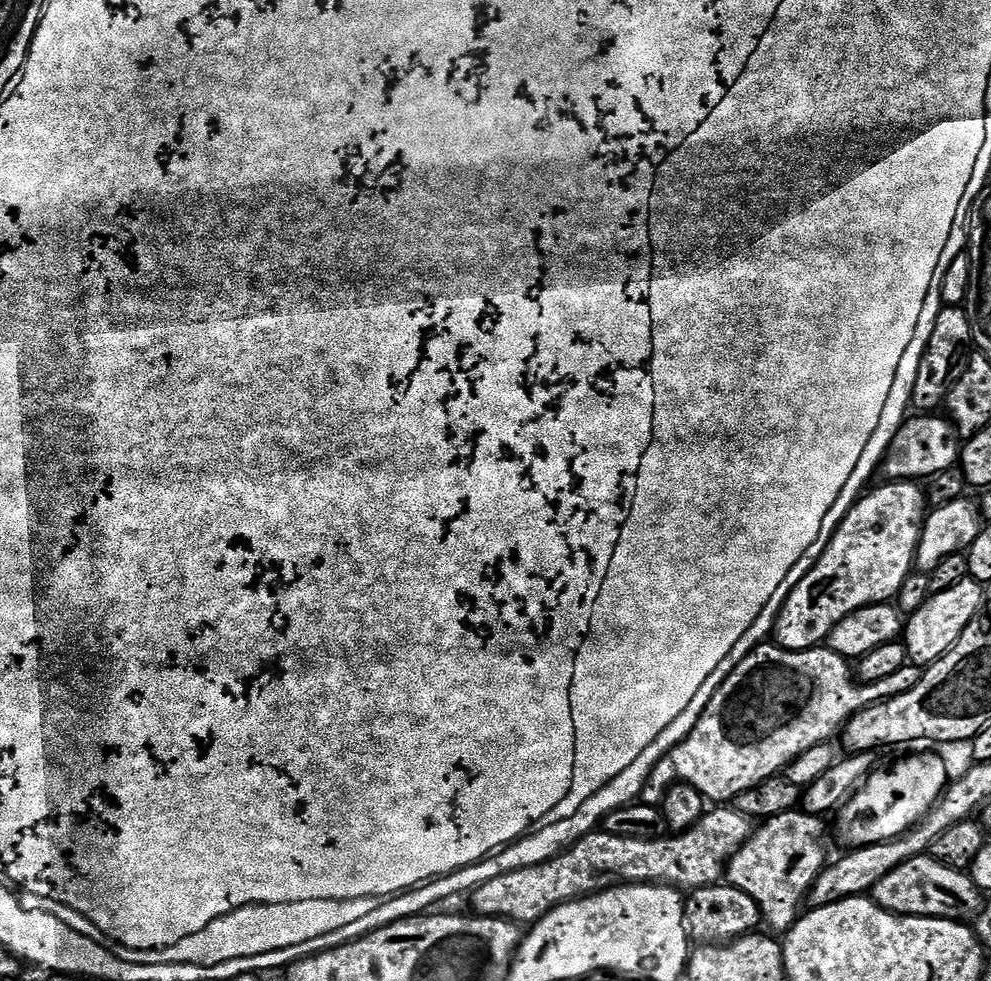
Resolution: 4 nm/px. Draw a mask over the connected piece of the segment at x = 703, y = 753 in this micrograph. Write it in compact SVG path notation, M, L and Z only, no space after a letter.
M765 642L750 655L718 686L714 698L706 706L702 718L690 734L674 750L670 750L654 766L644 784L639 799L646 804L663 805L664 795L673 784L694 786L708 802L732 802L746 790L758 786L766 778L779 776L792 760L804 751L819 744L827 744L844 728L856 712L869 705L860 702L860 683L849 661L834 654L826 646L807 648L805 652L786 650L775 642Z

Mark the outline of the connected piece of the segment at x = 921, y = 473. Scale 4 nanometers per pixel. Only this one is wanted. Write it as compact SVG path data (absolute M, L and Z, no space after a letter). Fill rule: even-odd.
M916 414L905 419L897 432L887 441L882 456L882 476L888 482L924 482L957 467L962 447L962 437L951 419L940 414Z

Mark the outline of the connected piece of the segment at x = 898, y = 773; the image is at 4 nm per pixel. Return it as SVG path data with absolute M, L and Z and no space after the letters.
M908 756L905 760L894 761L889 768L877 767L865 780L863 788L853 794L850 802L845 804L838 813L840 825L837 826L836 832L840 835L841 842L845 844L843 847L855 850L874 846L878 842L890 842L902 833L909 832L935 808L949 783L948 768L940 756Z

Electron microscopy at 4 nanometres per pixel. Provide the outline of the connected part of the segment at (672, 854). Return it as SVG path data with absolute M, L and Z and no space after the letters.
M735 806L713 808L716 808L713 812L712 809L705 811L704 817L690 830L660 836L656 840L618 838L603 830L593 830L561 852L559 856L553 856L551 860L544 860L541 864L507 872L481 884L474 892L475 915L500 916L504 920L513 921L521 926L531 926L559 904L569 904L572 900L579 900L581 896L591 896L622 884L667 884L668 887L677 890L691 890L721 883L725 879L728 864L734 858L734 854L751 838L754 824Z

